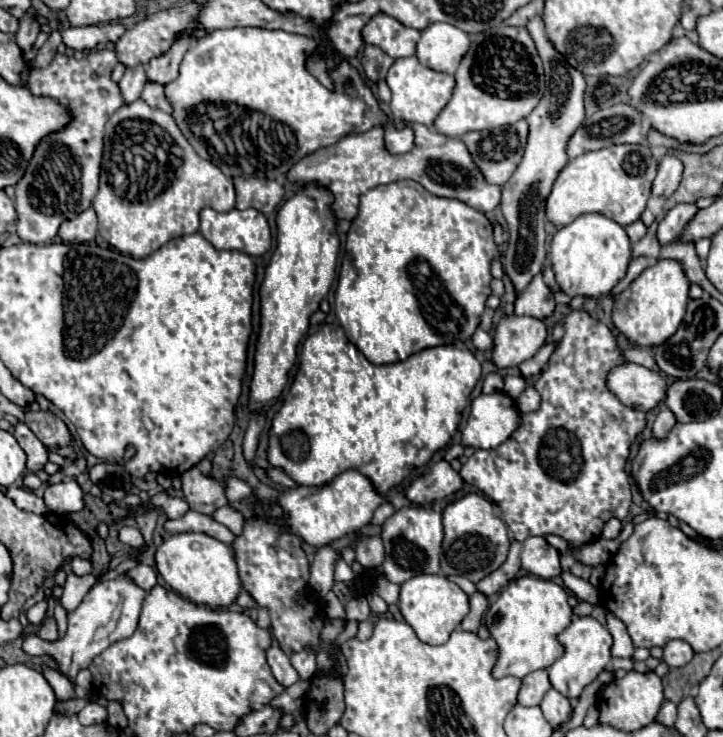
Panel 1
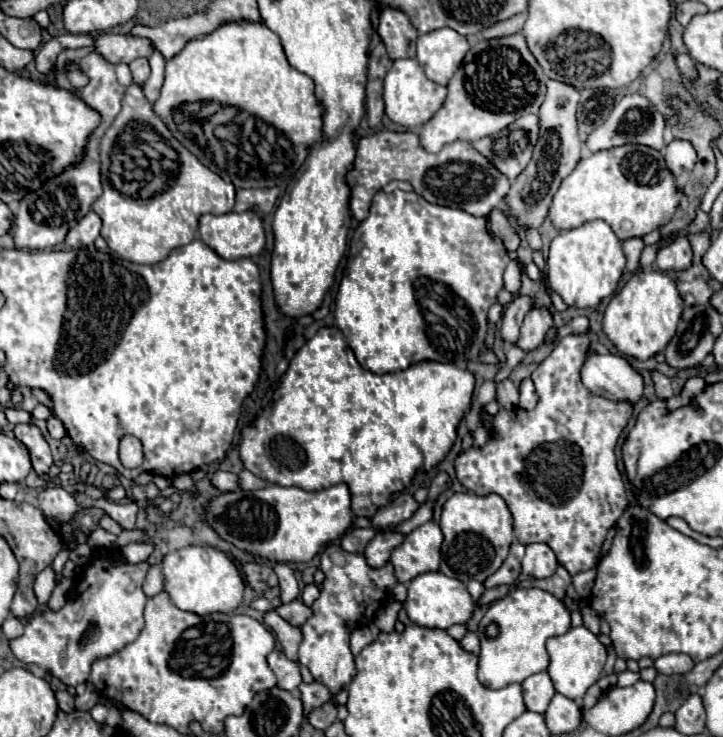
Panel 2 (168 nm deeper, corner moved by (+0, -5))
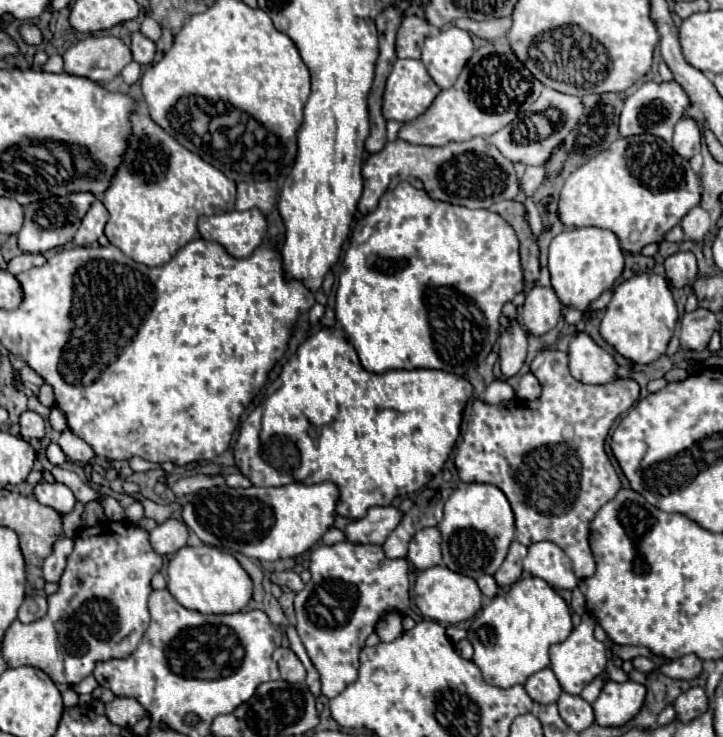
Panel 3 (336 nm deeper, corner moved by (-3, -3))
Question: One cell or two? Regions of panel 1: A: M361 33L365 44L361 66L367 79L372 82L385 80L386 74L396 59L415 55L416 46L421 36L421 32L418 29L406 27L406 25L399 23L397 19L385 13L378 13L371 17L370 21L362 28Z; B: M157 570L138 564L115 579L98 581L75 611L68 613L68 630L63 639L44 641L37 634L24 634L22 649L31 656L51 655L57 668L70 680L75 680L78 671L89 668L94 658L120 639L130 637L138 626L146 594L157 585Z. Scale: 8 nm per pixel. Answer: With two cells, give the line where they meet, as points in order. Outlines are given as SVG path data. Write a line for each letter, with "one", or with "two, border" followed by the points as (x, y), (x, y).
A: two, border (365, 44), (379, 46), (394, 60)
B: two, border (125, 573), (136, 583), (147, 591)

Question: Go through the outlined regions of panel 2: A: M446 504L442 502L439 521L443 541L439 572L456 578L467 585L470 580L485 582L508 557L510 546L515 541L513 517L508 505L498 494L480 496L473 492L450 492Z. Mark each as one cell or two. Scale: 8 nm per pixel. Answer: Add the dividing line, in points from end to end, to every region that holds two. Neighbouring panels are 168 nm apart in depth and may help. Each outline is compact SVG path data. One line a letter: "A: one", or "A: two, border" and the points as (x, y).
A: one

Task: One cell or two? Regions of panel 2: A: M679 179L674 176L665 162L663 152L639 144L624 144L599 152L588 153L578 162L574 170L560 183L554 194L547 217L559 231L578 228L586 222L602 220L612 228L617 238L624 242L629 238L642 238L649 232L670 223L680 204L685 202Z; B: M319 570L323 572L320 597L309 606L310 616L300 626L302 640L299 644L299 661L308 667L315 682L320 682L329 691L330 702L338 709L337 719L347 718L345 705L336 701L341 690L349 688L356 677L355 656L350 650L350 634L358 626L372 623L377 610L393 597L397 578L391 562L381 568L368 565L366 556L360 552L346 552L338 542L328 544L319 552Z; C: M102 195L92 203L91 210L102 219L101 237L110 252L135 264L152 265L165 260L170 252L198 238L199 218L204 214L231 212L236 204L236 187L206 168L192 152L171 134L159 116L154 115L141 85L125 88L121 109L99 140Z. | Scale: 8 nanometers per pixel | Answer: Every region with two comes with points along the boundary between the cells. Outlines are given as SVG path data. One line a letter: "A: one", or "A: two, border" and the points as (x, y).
A: one
B: one
C: one

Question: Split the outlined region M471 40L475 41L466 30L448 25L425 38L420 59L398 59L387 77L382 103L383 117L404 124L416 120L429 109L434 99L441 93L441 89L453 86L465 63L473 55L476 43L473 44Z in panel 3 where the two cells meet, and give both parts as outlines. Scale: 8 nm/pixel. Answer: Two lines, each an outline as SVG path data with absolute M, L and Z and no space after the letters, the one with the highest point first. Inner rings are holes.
M448 25L425 38L420 59L439 88L450 88L457 80L473 55L476 43L471 40L475 41L469 32L454 25Z
M398 59L387 77L386 87L383 95L382 114L386 120L409 123L421 116L434 99L441 93L441 89L425 69L424 61L421 59Z

